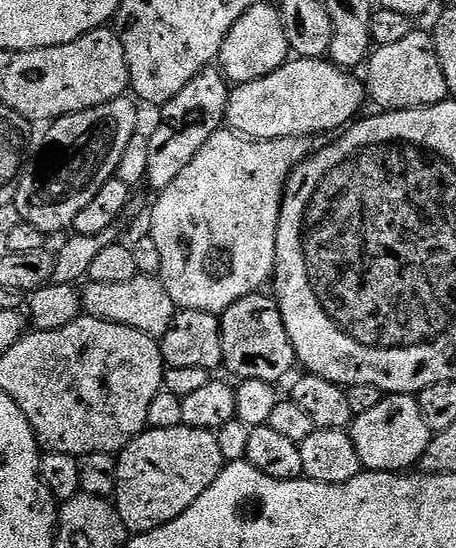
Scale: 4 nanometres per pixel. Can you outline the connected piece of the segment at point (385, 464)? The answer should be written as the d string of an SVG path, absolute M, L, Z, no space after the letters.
M387 394L379 398L378 405L371 411L372 419L362 421L355 418L349 436L354 441L354 451L358 455L359 464L367 472L377 473L406 473L410 466L417 464L422 458L422 454L428 449L432 434L425 424L424 417L421 415L421 407L417 398L413 394Z

